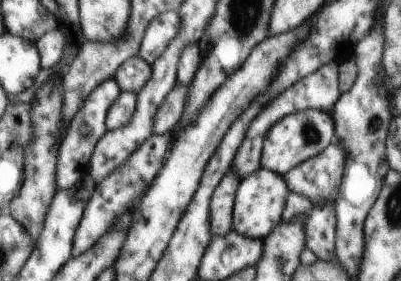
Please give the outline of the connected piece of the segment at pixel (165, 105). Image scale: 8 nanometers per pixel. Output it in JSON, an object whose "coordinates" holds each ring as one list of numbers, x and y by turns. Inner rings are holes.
{"coordinates":[[177,85,171,89,165,101,157,109,153,119,153,134,167,135,172,134,185,111,185,101,187,101,189,88,187,85]]}

